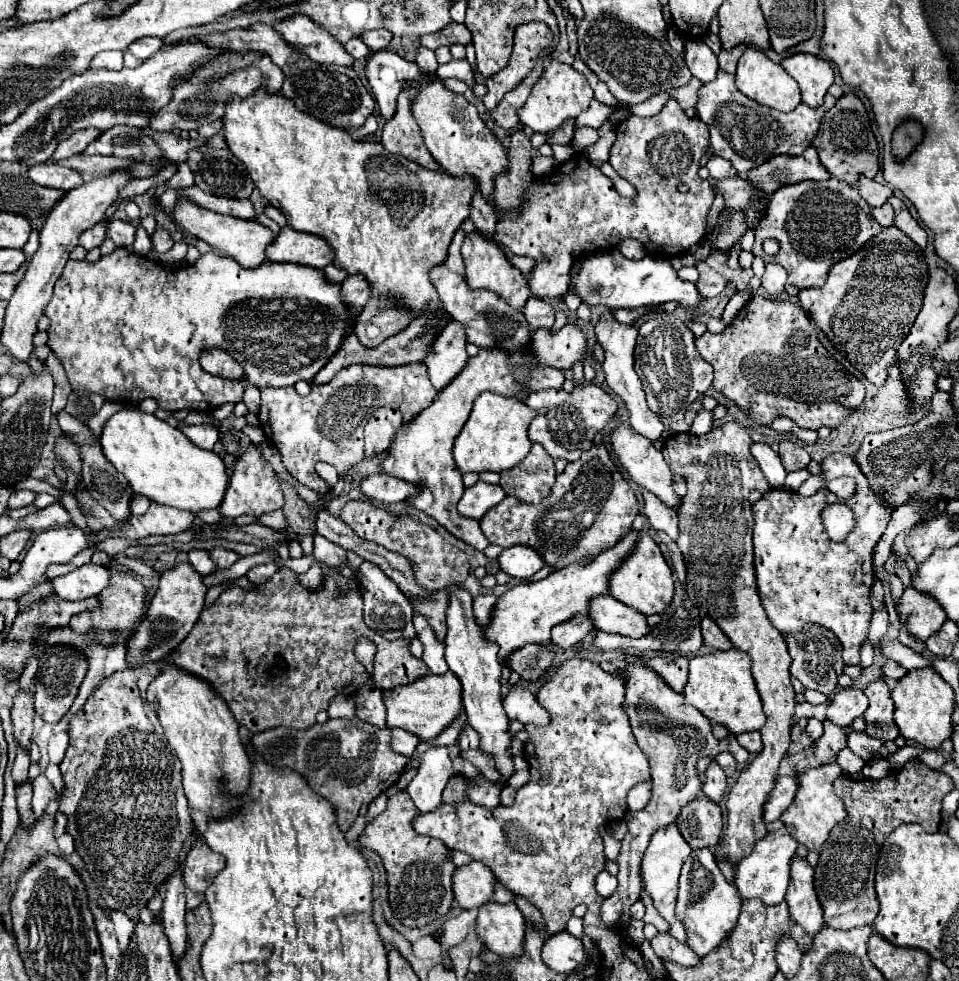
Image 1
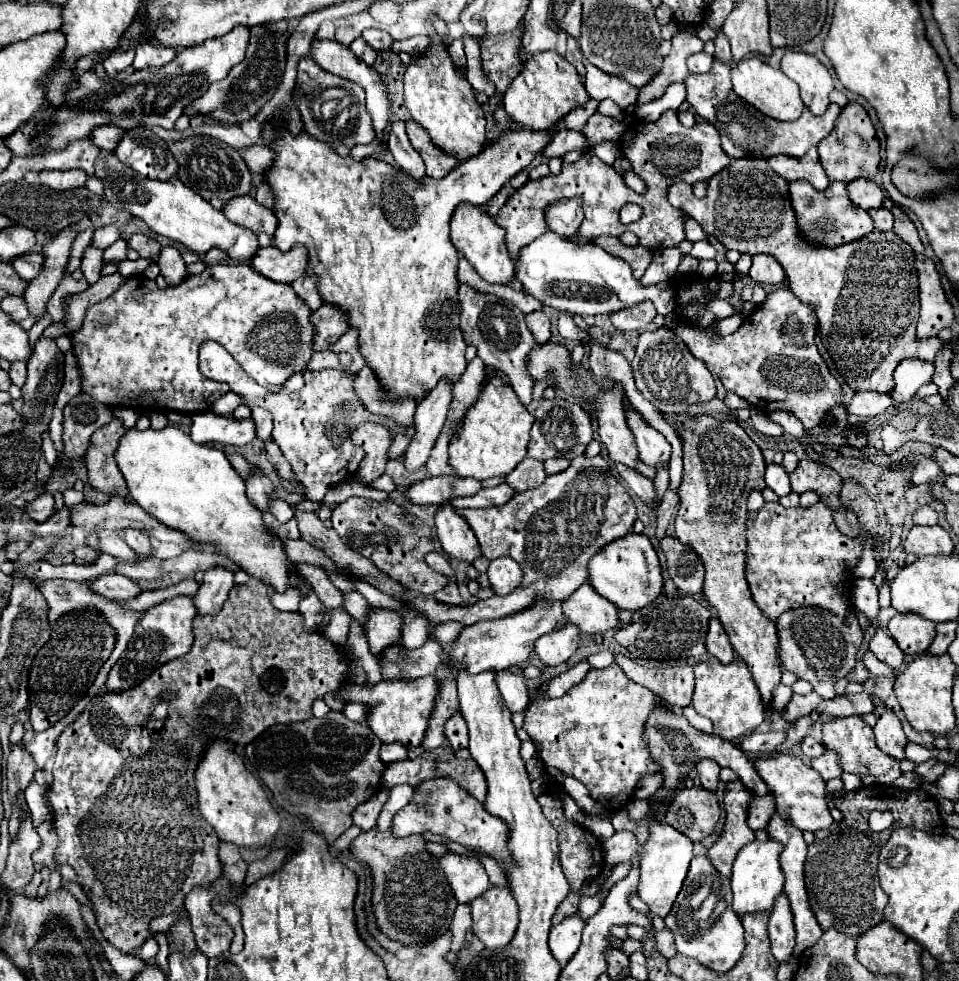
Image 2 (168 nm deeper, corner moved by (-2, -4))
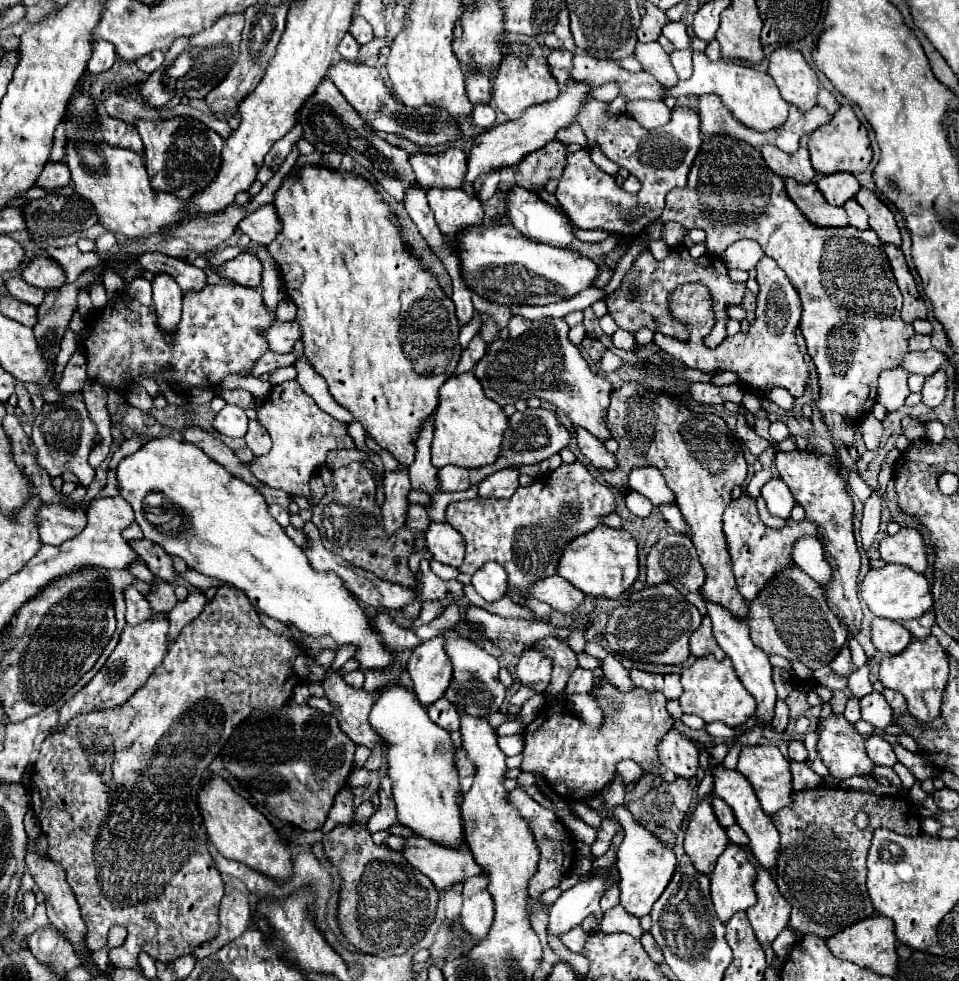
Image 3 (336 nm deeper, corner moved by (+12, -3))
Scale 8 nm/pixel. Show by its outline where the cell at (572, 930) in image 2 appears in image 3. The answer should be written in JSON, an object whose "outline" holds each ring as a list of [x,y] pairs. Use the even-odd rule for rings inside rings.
{"outline":[[[592,874],[588,880],[580,880],[576,886],[562,892],[550,908],[548,934],[562,936],[564,932],[582,924],[588,914],[602,918],[600,898],[606,894],[606,890],[612,888],[614,882],[616,876],[612,874]]]}

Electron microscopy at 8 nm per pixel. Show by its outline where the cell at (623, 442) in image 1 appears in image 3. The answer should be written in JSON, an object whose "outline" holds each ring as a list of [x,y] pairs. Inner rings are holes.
{"outline":[[[544,318],[532,322],[528,334],[520,338],[498,338],[474,366],[486,396],[500,406],[514,404],[536,396],[560,408],[576,426],[586,428],[602,442],[610,438],[606,430],[606,410],[610,406],[612,384],[608,378],[594,374],[578,348],[568,340],[570,326],[564,318]]]}

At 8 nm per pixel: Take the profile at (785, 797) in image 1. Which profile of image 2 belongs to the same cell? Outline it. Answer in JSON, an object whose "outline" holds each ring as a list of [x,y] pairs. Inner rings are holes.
{"outline":[[[768,793],[764,797],[756,797],[756,799],[752,799],[750,809],[748,809],[748,825],[754,831],[764,829],[770,823],[774,813],[776,813],[776,799],[772,793]]]}

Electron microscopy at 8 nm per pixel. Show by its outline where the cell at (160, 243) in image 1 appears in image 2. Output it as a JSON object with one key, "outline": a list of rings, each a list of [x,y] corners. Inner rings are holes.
{"outline":[[[170,245],[160,249],[160,257],[156,263],[160,267],[160,273],[166,277],[168,285],[178,285],[188,277],[188,271],[186,271],[186,265],[180,257],[180,251]]]}

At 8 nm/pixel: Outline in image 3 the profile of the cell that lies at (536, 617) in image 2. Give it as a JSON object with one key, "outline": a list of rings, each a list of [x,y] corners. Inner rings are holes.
{"outline":[[[442,636],[416,646],[406,664],[406,672],[412,678],[414,692],[422,706],[430,706],[442,698],[450,684],[450,660],[442,648]]]}

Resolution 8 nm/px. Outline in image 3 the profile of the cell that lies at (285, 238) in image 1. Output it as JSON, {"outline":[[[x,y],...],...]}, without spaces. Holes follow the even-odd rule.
{"outline":[[[242,252],[236,258],[222,262],[218,266],[212,266],[212,270],[220,276],[226,278],[232,284],[240,284],[240,286],[250,286],[256,288],[260,286],[260,274],[262,274],[262,264],[260,260],[256,260],[256,256],[252,256],[250,252]]]}

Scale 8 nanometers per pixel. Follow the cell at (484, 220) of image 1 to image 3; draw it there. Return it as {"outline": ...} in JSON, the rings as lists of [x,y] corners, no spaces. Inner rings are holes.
{"outline":[[[488,172],[488,174],[478,176],[478,180],[474,180],[476,198],[480,202],[490,200],[496,194],[496,190],[498,190],[498,182],[500,182],[500,174],[498,172]]]}

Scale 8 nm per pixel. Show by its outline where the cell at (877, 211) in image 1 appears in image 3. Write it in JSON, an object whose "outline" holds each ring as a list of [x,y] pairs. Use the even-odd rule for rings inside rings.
{"outline":[[[846,200],[844,202],[844,210],[848,214],[850,226],[854,226],[858,230],[866,230],[868,228],[868,224],[866,224],[866,212],[862,212],[862,206],[858,206],[856,200]]]}

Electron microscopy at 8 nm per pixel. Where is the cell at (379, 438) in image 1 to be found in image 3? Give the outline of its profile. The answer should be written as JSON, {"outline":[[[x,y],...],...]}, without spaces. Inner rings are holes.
{"outline":[[[350,462],[344,468],[332,470],[332,480],[334,486],[328,486],[322,500],[312,506],[312,522],[318,528],[326,550],[342,556],[346,562],[362,570],[374,572],[382,580],[398,582],[402,586],[414,584],[416,576],[408,570],[412,534],[408,528],[398,530],[394,538],[384,532],[380,506],[376,504],[376,486],[368,468],[362,462]]]}

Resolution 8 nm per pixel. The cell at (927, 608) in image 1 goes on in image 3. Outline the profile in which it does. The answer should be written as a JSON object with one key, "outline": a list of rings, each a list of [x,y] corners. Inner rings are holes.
{"outline":[[[886,618],[872,620],[872,644],[876,650],[884,654],[900,654],[910,644],[910,640],[912,636],[902,624],[890,622]]]}

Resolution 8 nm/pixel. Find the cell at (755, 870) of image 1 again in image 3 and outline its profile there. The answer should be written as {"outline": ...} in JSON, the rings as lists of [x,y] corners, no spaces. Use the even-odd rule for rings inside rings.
{"outline":[[[730,844],[718,858],[710,874],[710,892],[720,922],[728,922],[732,914],[754,906],[754,874],[756,868],[748,862],[748,852],[736,844]]]}

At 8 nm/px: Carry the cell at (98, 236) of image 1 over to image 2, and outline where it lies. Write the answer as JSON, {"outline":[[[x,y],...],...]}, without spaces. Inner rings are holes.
{"outline":[[[94,243],[84,251],[84,257],[82,257],[80,267],[84,277],[90,281],[90,285],[100,279],[100,269],[102,269],[102,265],[104,265],[102,255],[104,255],[104,249],[96,247]]]}

